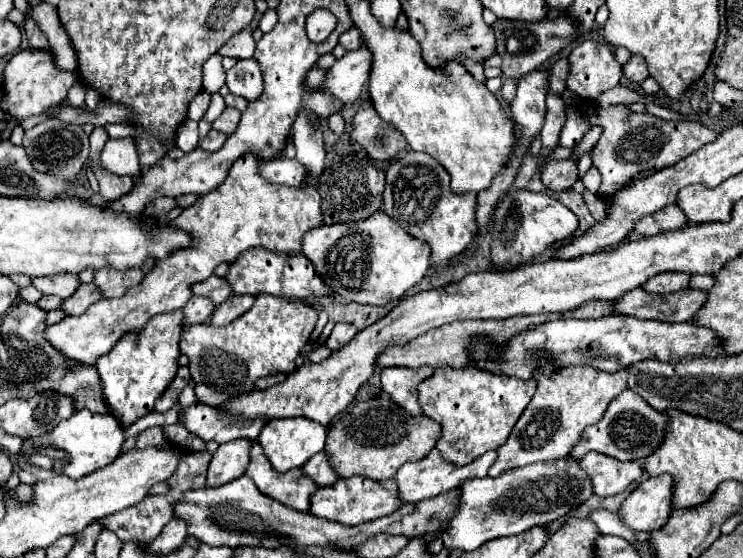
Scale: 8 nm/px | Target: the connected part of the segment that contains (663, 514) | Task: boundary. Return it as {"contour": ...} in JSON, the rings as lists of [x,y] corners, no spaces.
{"contour":[[[664,473],[642,481],[620,507],[622,521],[632,531],[656,531],[672,515],[674,479]]]}

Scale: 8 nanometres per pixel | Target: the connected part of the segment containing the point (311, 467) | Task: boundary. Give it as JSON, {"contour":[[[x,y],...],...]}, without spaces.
{"contour":[[[320,451],[320,453],[316,453],[310,461],[306,461],[304,471],[306,471],[320,487],[328,487],[328,485],[336,483],[338,477],[340,477],[340,475],[334,471],[334,467],[330,465],[326,451]]]}

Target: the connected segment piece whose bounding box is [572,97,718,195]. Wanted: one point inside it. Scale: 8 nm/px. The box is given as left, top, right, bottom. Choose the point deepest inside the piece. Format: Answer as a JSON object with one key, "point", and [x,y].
{"point":[630,142]}

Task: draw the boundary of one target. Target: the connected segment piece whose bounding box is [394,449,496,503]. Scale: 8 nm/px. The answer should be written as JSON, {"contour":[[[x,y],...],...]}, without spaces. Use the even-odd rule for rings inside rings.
{"contour":[[[432,449],[422,461],[416,463],[408,463],[404,467],[400,467],[400,473],[396,473],[396,483],[400,489],[400,499],[404,503],[412,503],[412,501],[422,501],[428,497],[436,497],[448,489],[454,489],[456,485],[468,481],[468,479],[476,479],[476,477],[484,477],[488,475],[490,465],[496,461],[496,449],[486,451],[484,455],[480,455],[476,461],[468,463],[468,465],[454,465],[450,461],[444,461],[444,457],[440,455],[438,449]]]}

